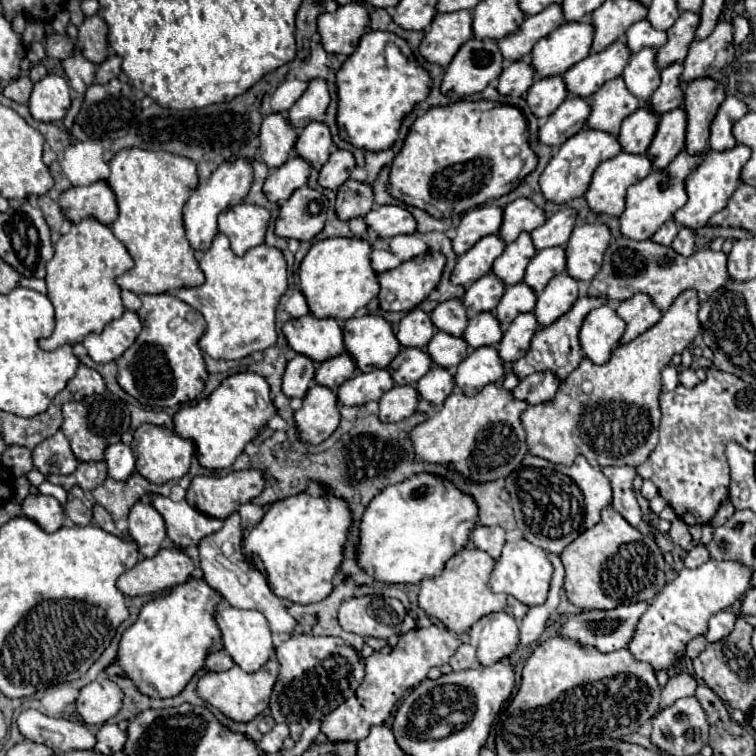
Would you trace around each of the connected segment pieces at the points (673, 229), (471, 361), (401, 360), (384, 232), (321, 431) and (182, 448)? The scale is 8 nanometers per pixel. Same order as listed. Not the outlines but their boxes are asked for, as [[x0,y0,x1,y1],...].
[[653,220,679,246],[453,346,503,396],[387,348,431,384],[365,206,417,238],[293,384,341,444],[131,424,195,484]]

